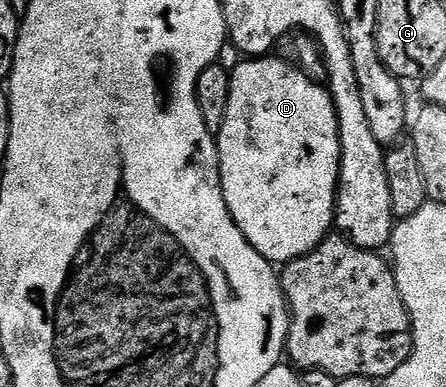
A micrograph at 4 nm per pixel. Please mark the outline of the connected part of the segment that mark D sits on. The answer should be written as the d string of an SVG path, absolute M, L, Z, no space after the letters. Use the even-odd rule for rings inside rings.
M249 57L240 62L229 77L231 81L231 97L227 97L227 117L223 117L221 130L216 132L217 152L221 166L221 184L223 197L227 201L227 209L239 225L243 237L267 262L284 265L292 259L310 255L320 243L329 238L335 227L337 209L337 182L341 172L341 146L339 145L339 121L333 98L320 82L309 79L298 67L285 62L280 57Z

